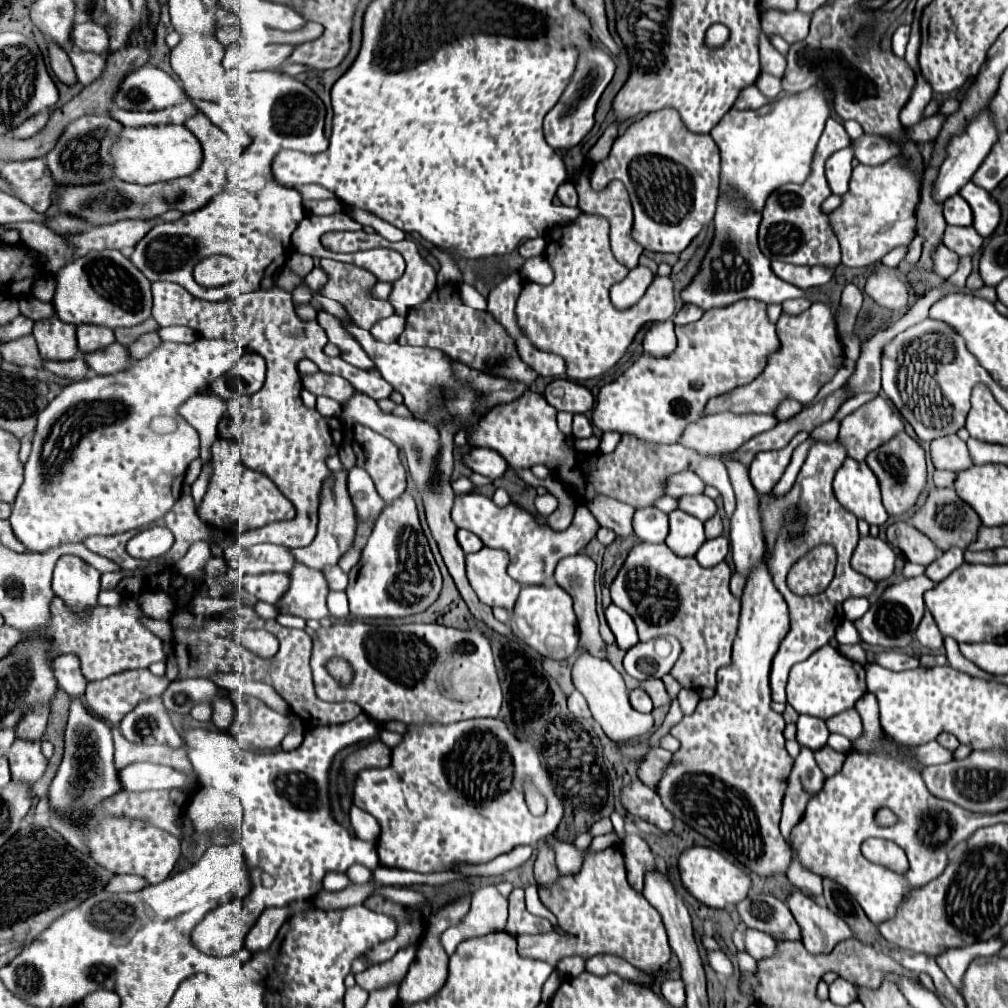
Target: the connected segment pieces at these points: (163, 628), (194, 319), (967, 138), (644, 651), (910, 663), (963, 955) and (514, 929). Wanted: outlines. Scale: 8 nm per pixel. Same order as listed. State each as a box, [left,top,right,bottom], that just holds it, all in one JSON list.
[[143,618,172,641],[151,282,393,548],[935,108,997,204],[623,636,681,682],[875,650,920,672],[935,938,1005,988],[507,888,552,934]]

